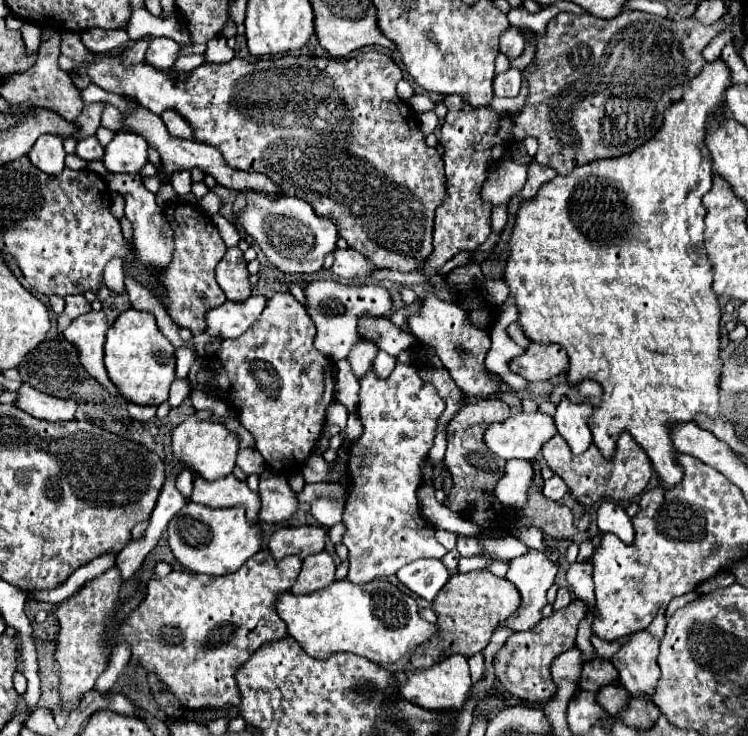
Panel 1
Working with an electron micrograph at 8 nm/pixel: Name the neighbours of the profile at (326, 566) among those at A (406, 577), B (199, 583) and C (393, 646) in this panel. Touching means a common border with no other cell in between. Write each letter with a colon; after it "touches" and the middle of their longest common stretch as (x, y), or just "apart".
A: apart
B: touches (297, 575)
C: touches (312, 591)

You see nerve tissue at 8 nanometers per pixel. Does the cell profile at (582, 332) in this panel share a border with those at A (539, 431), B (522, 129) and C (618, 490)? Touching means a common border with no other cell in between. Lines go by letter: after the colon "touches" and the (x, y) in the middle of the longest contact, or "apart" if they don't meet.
A: apart
B: touches (646, 141)
C: touches (616, 445)

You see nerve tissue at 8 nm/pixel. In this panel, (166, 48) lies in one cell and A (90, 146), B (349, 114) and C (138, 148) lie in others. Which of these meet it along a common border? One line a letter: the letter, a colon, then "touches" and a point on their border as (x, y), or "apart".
A: apart
B: touches (155, 66)
C: apart

